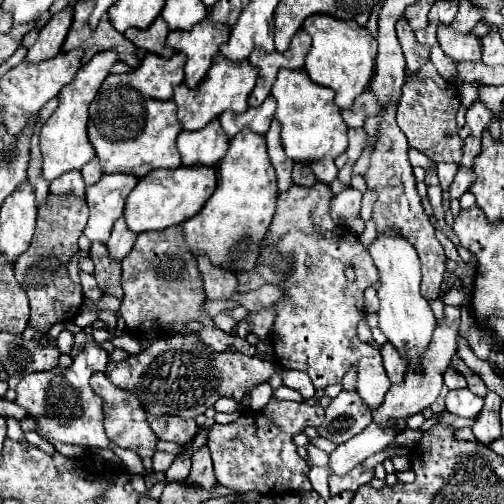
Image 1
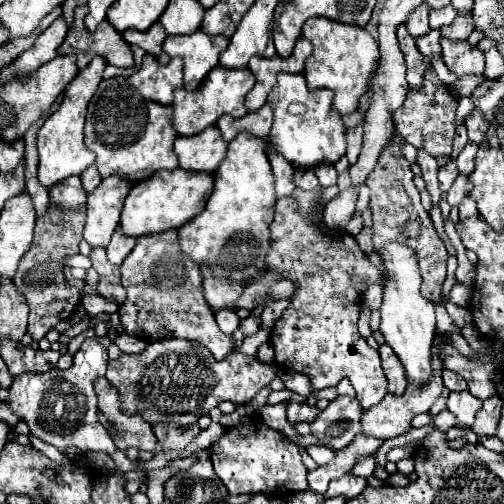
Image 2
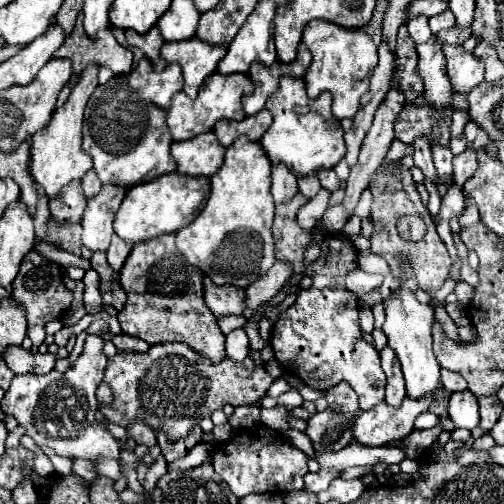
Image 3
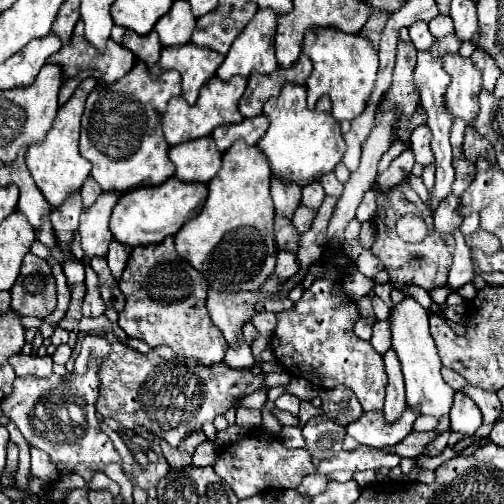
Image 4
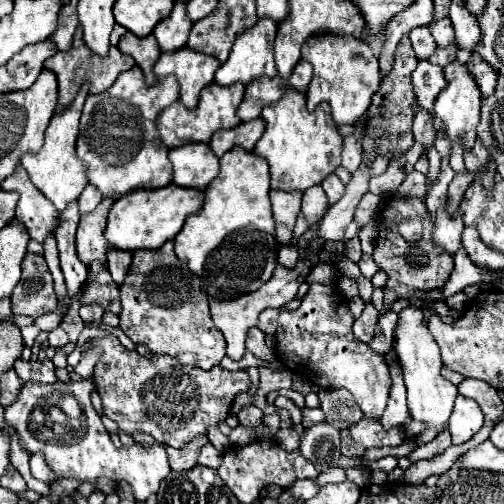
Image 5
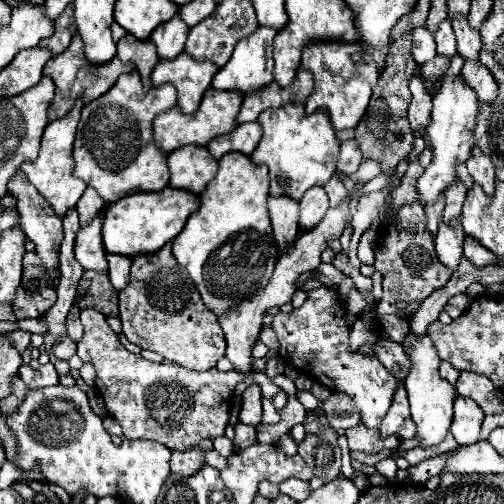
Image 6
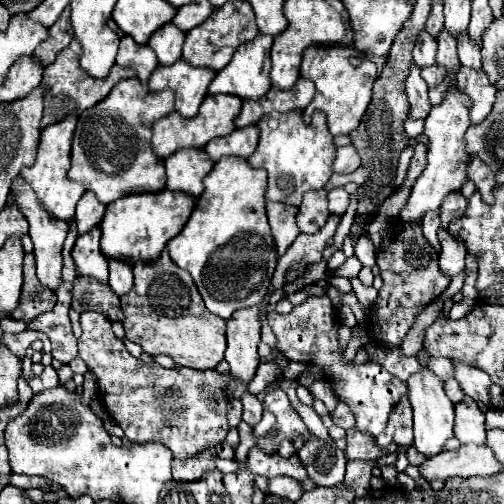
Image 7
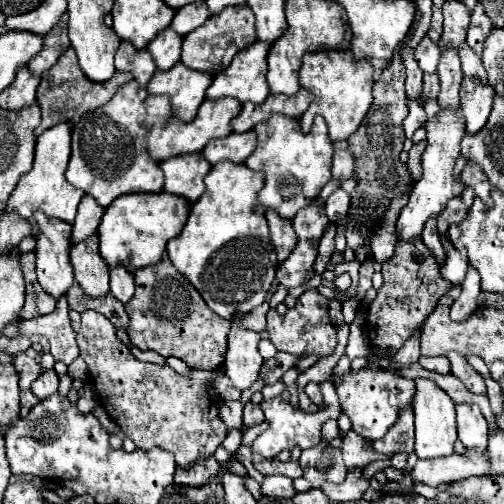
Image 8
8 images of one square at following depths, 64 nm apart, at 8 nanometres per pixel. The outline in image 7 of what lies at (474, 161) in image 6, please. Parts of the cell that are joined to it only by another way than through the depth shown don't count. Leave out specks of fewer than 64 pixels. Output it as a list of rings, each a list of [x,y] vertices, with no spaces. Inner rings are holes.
[[[472,156],[468,162],[468,178],[478,184],[476,188],[484,196],[484,200],[490,204],[492,202],[492,188],[494,188],[494,172],[490,170],[488,164],[484,164],[478,156]]]

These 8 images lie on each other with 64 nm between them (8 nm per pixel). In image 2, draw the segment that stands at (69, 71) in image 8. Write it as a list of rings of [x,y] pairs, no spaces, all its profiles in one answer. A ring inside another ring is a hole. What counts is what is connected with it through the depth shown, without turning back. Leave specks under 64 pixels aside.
[[[78,6],[74,12],[74,24],[68,30],[64,44],[58,48],[58,54],[76,54],[78,68],[84,68],[94,56],[104,56],[108,64],[120,68],[132,68],[134,56],[130,44],[116,32],[108,20],[102,20],[96,32],[88,32],[84,26],[84,18],[88,14],[88,6]]]

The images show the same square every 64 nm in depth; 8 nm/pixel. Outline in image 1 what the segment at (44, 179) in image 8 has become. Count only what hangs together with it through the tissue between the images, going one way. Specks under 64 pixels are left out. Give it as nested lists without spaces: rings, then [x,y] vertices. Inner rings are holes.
[[[110,48],[106,52],[98,52],[88,64],[84,64],[78,70],[74,80],[60,90],[58,108],[48,118],[48,122],[40,128],[40,150],[42,150],[42,158],[44,158],[42,170],[44,170],[46,180],[54,180],[70,170],[80,170],[88,160],[92,160],[92,156],[96,156],[96,152],[88,140],[88,130],[86,130],[88,108],[90,108],[90,102],[94,100],[94,96],[98,94],[100,84],[110,74],[110,68],[116,62],[118,62],[116,50]]]

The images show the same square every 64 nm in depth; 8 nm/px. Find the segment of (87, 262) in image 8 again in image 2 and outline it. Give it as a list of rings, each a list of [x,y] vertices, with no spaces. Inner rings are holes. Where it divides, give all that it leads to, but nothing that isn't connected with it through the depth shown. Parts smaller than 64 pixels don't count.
[[[108,176],[98,188],[88,192],[88,218],[84,226],[84,240],[90,246],[108,246],[114,228],[120,222],[124,198],[134,182],[122,180],[122,176]]]

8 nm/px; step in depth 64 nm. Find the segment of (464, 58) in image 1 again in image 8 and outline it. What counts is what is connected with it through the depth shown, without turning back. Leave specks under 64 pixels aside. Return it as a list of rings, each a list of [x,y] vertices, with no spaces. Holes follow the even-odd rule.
[[[460,108],[440,110],[432,120],[426,122],[426,132],[428,132],[428,138],[426,138],[428,146],[422,154],[422,176],[410,190],[410,200],[402,208],[396,224],[396,232],[400,240],[418,238],[422,234],[424,222],[430,216],[438,216],[444,210],[446,202],[454,196],[460,196],[460,192],[464,190],[464,182],[454,178],[454,164],[460,156],[460,140],[466,134],[466,122],[464,122],[462,110]]]

